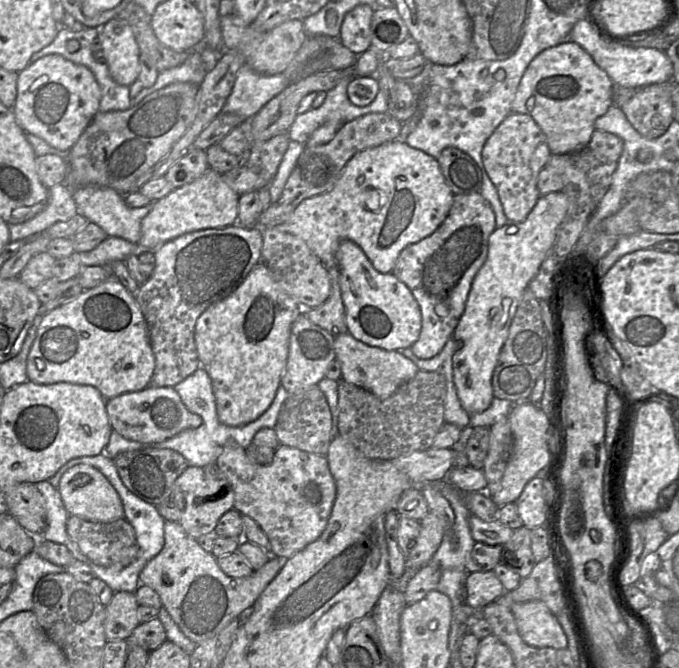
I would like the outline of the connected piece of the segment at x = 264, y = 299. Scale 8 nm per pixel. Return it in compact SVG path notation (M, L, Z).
M263 262L257 263L249 272L242 284L227 298L211 305L197 319L194 332L194 340L198 352L200 367L204 368L212 381L213 393L216 400L217 415L219 421L230 427L240 427L257 420L271 405L279 386L286 367L291 326L298 315L306 309L302 309L289 295L280 289L274 281L269 269Z

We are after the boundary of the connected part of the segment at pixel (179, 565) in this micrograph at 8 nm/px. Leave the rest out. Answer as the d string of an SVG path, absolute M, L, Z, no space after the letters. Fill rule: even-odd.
M165 521L163 549L146 564L139 581L159 595L162 606L182 633L199 644L218 635L245 610L252 608L286 561L287 558L271 556L263 567L250 576L232 578L219 568L217 558L205 552L179 523Z

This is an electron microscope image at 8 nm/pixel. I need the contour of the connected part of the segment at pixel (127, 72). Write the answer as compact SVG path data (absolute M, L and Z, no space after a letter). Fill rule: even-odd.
M111 19L101 28L100 40L111 77L120 85L131 86L139 76L140 56L131 27L123 20Z

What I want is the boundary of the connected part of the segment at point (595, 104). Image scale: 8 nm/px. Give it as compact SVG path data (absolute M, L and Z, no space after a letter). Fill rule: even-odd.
M567 39L538 54L528 65L511 113L529 114L546 136L551 154L577 152L588 145L597 118L614 104L615 84L576 42Z

